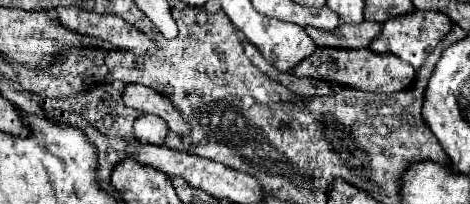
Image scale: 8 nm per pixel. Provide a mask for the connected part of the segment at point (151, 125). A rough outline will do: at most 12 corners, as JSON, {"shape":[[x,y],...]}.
{"shape":[[141,115],[133,129],[139,141],[163,145],[169,131],[157,115]]}

